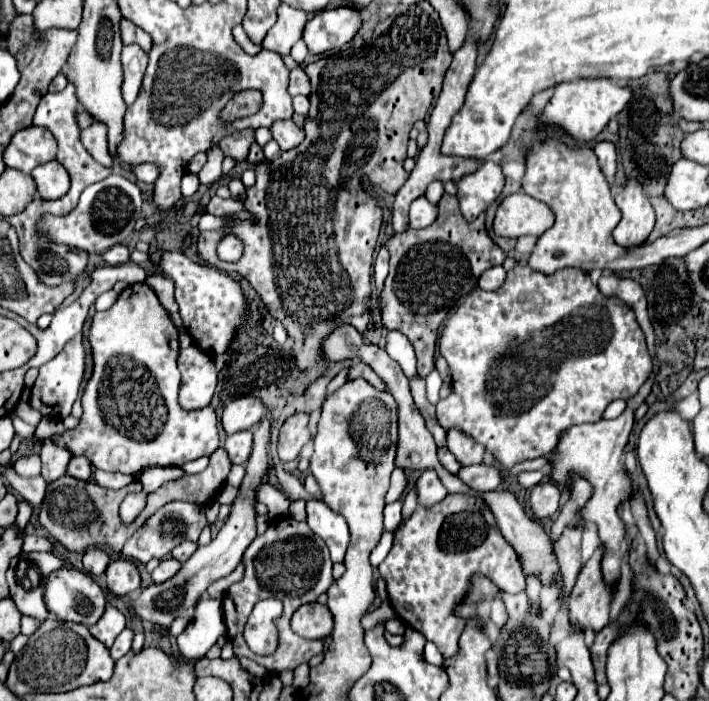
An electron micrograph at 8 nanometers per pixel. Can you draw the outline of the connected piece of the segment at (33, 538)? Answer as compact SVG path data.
M24 535L22 551L52 551L52 545L48 539L38 535Z

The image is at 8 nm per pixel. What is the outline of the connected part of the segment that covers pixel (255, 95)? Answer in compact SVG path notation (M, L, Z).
M242 91L242 93L235 94L234 99L222 111L222 115L226 119L238 119L238 117L252 115L256 113L256 109L260 109L262 101L262 94L258 91Z

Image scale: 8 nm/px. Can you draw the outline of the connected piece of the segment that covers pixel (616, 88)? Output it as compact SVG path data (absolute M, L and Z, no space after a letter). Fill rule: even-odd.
M580 79L576 83L560 83L556 85L556 91L542 113L542 123L560 125L560 129L568 131L568 135L578 141L592 141L608 125L608 121L630 103L630 99L630 85L610 79Z

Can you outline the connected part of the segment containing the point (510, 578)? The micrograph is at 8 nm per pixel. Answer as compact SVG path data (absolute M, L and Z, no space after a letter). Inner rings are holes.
M448 495L430 509L416 507L412 517L396 531L394 547L378 571L386 581L398 619L436 643L446 659L456 655L458 637L466 625L466 619L456 617L454 609L464 599L470 575L480 571L510 594L526 591L526 579L516 551L500 535L484 499L476 495Z

